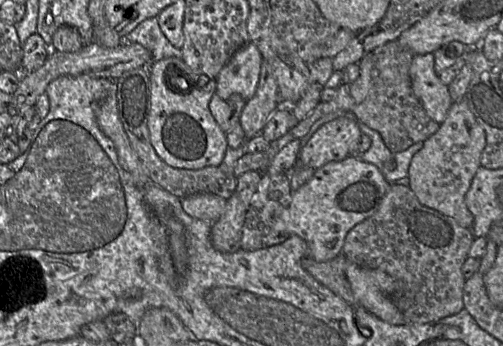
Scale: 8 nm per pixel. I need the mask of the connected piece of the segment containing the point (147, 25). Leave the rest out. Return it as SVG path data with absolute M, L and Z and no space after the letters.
M157 16L142 21L123 38L123 41L138 43L150 51L151 61L147 66L167 57L182 58L182 50L174 47L161 31Z

